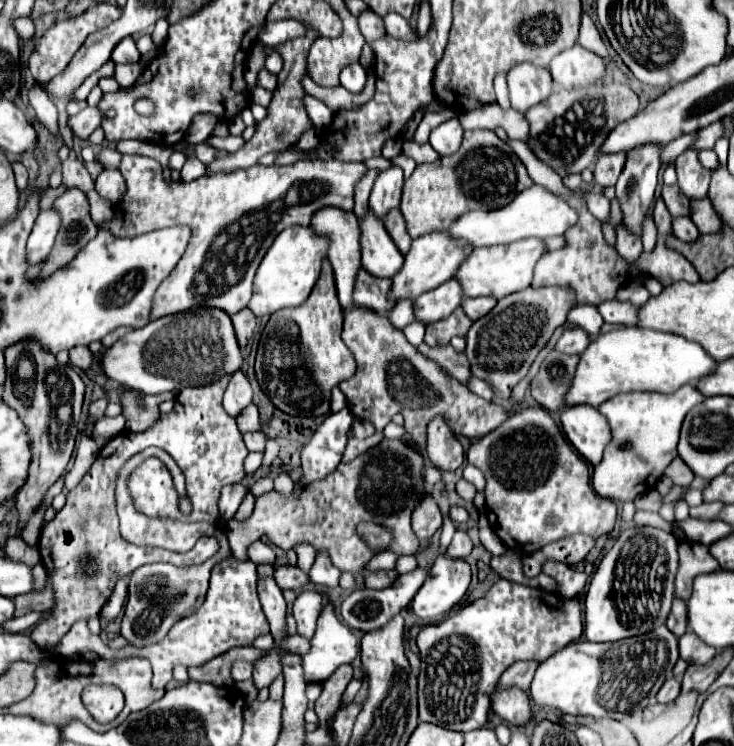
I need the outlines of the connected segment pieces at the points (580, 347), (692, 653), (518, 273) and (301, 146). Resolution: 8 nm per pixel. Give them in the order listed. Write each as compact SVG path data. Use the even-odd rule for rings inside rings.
M571 326L563 330L561 338L555 344L555 350L565 354L581 354L589 344L591 344L589 334L581 326Z
M687 630L679 638L679 654L689 664L707 664L715 656L715 652L717 650L713 646L699 640L699 636L695 636L695 632L691 632L691 630Z
M519 240L511 244L499 244L499 246L487 246L487 248L475 248L465 262L459 266L455 280L459 282L463 290L463 298L475 298L475 296L495 296L497 300L505 298L507 294L519 292L527 286L531 286L533 268L539 260L539 256L545 252L545 246L541 240Z
M309 130L309 132L305 132L305 134L301 136L301 140L295 144L295 150L309 150L309 148L315 148L315 146L319 144L319 140L321 140L319 132Z

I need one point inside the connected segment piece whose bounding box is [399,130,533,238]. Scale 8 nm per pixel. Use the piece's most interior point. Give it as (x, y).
(485, 174)

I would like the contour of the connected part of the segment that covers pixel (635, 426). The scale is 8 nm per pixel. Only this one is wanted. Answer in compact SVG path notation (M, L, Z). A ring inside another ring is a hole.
M691 384L681 386L673 394L657 392L629 392L617 394L599 406L599 412L607 418L611 426L613 440L605 448L603 460L595 466L593 488L599 496L617 502L635 500L657 486L663 470L677 456L677 440L685 414L705 396Z

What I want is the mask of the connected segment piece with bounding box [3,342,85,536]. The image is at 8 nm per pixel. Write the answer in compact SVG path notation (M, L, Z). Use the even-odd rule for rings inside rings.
M23 342L5 350L7 362L7 382L3 392L3 402L17 412L21 422L27 428L29 448L31 448L31 464L27 484L17 494L17 536L21 536L33 512L43 504L45 492L53 486L53 482L65 472L73 448L75 438L79 434L79 418L85 398L85 384L73 366L57 364L55 356L37 344Z

